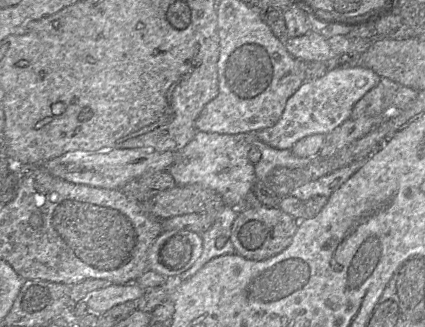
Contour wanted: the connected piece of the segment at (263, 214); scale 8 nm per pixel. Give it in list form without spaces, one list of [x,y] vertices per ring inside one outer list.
[[[263,205],[247,206],[239,209],[231,229],[230,240],[236,254],[248,260],[261,261],[269,259],[285,250],[292,242],[299,220],[279,208]]]

